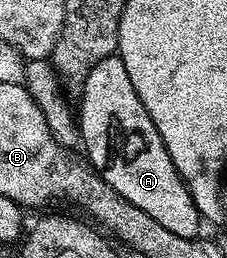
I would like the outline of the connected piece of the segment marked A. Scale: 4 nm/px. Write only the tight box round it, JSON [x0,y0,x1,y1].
[78,55,204,238]

